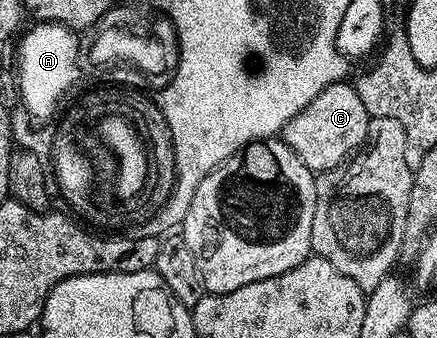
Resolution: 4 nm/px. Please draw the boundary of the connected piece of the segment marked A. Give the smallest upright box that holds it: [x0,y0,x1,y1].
[17,23,80,119]

